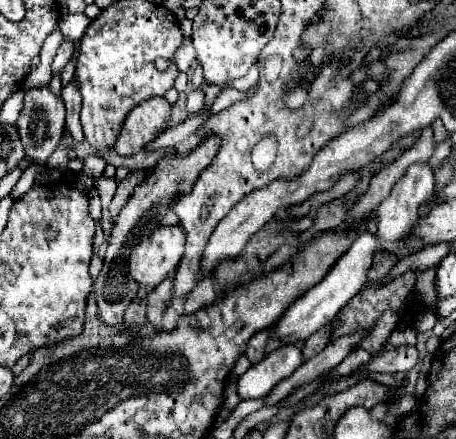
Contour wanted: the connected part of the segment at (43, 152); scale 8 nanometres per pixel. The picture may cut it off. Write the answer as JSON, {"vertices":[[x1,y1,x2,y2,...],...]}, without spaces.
{"vertices":[[48,84,40,86,40,88,26,90,24,108,18,116,16,128,18,128,20,140,22,140,22,146,26,152,26,160,34,160,38,164,44,164,48,160,48,156,56,150,56,146,62,138,62,132,64,132,64,102,62,102,62,98,52,94]]}

